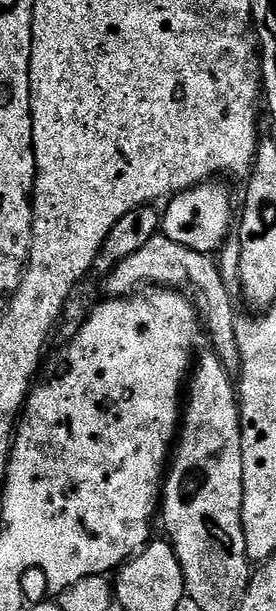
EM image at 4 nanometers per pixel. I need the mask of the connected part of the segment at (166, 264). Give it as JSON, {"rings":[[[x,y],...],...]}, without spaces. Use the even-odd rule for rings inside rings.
{"rings":[[[158,234],[146,242],[142,249],[121,260],[110,271],[105,280],[107,280],[105,295],[113,299],[131,295],[141,285],[174,289],[187,288],[186,286],[194,288],[204,302],[204,308],[202,304],[202,322],[207,335],[208,332],[210,334],[213,346],[211,349],[214,355],[219,358],[223,368],[227,370],[229,375],[239,375],[241,352],[238,350],[236,340],[238,314],[234,312],[234,304],[228,290],[229,285],[222,278],[219,263],[213,255],[179,246],[176,242],[171,242],[164,237],[164,235]]]}

